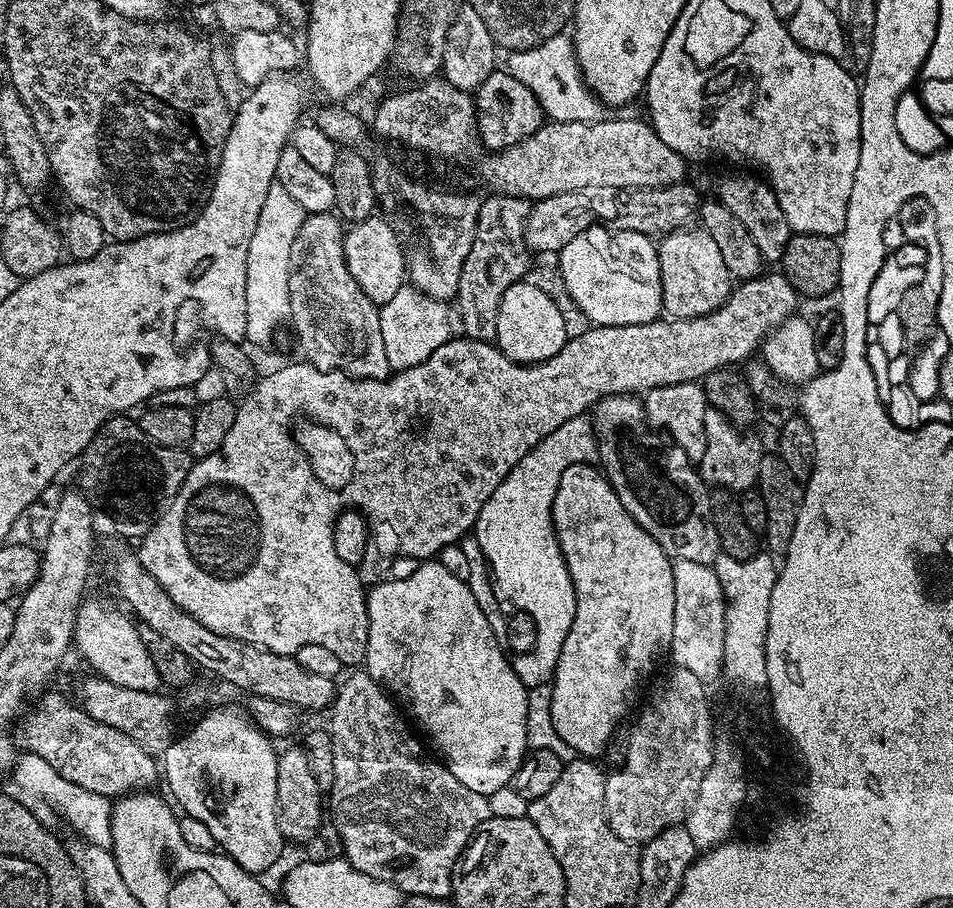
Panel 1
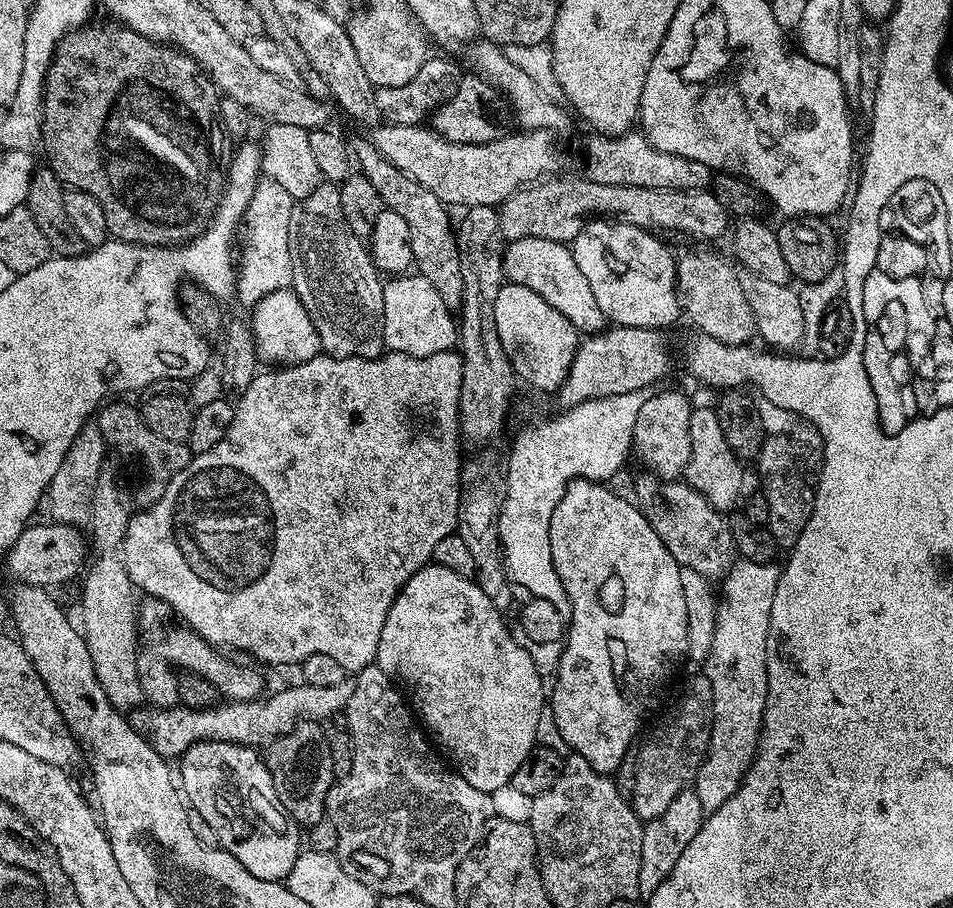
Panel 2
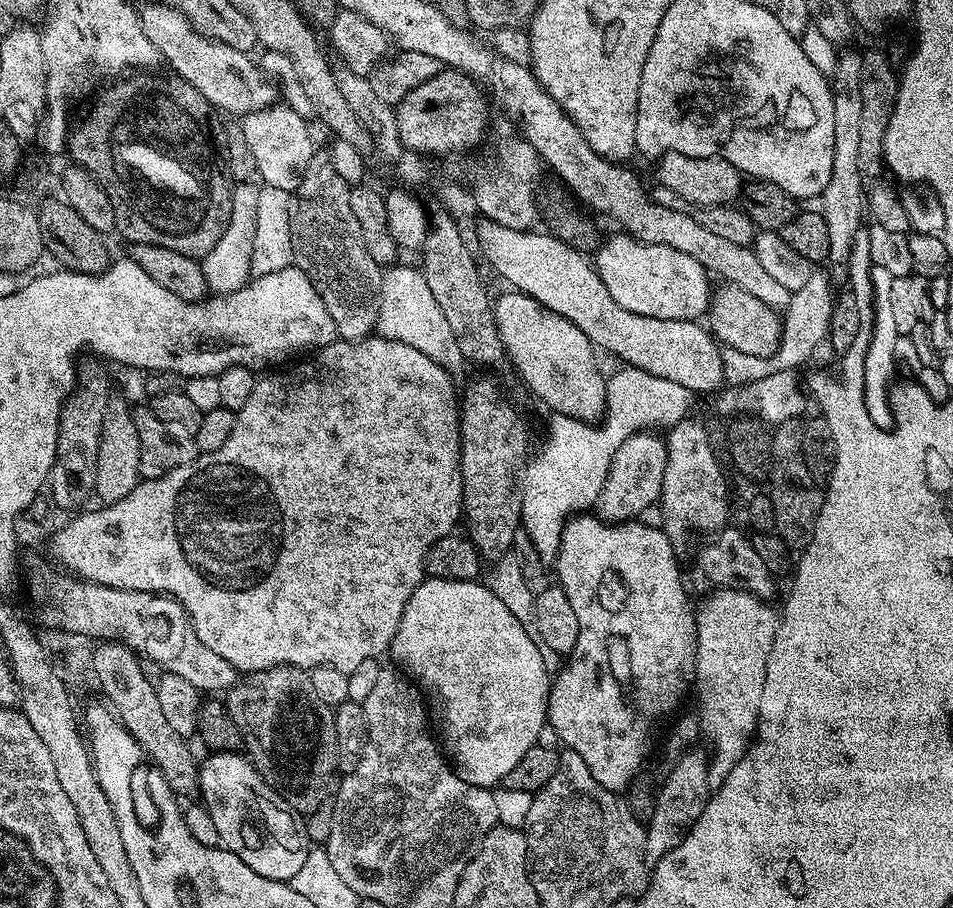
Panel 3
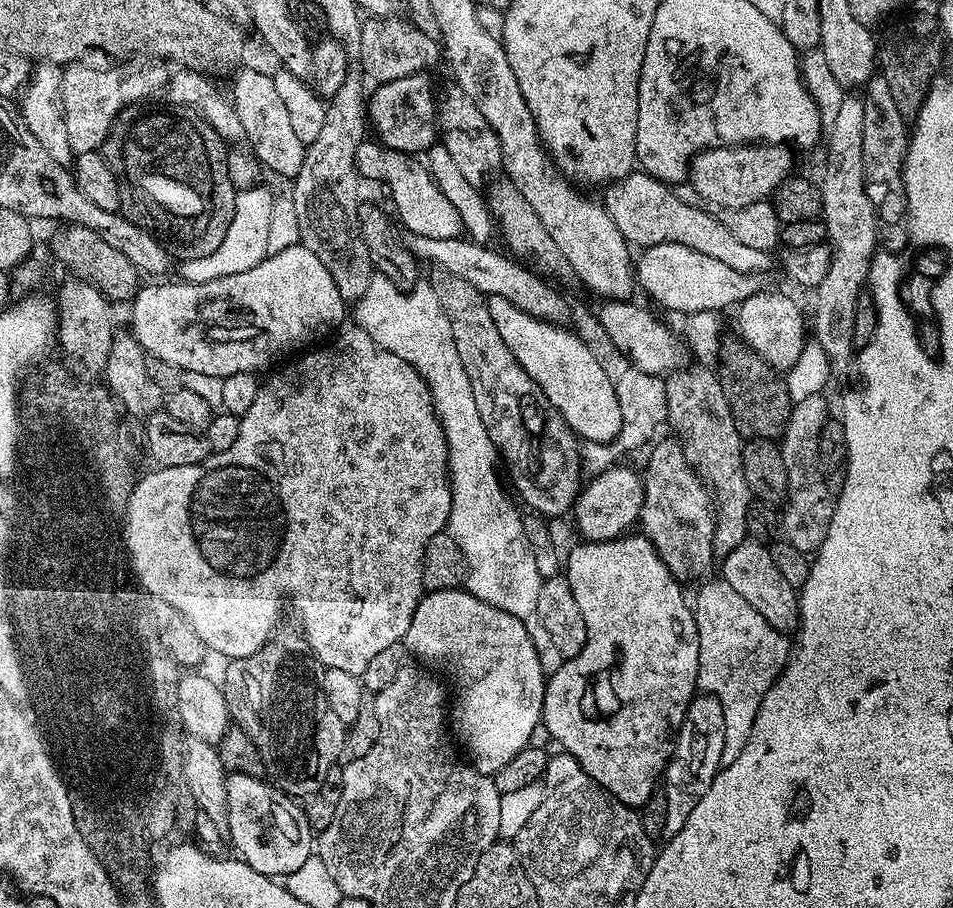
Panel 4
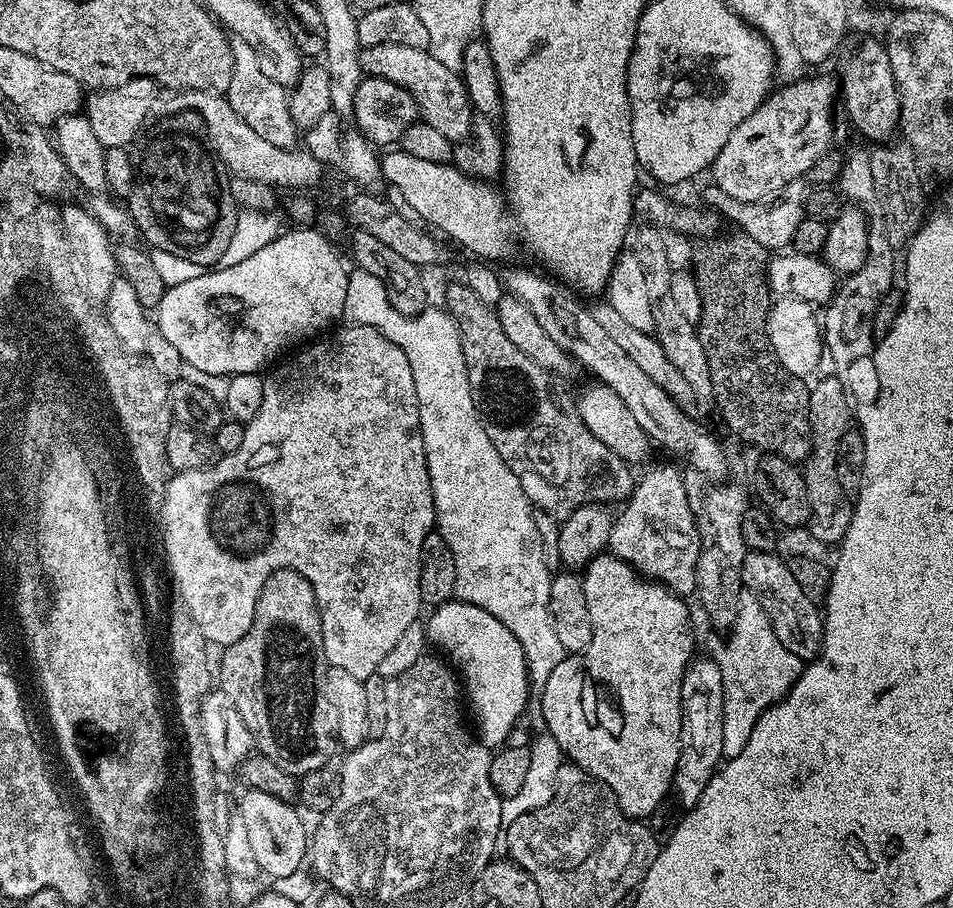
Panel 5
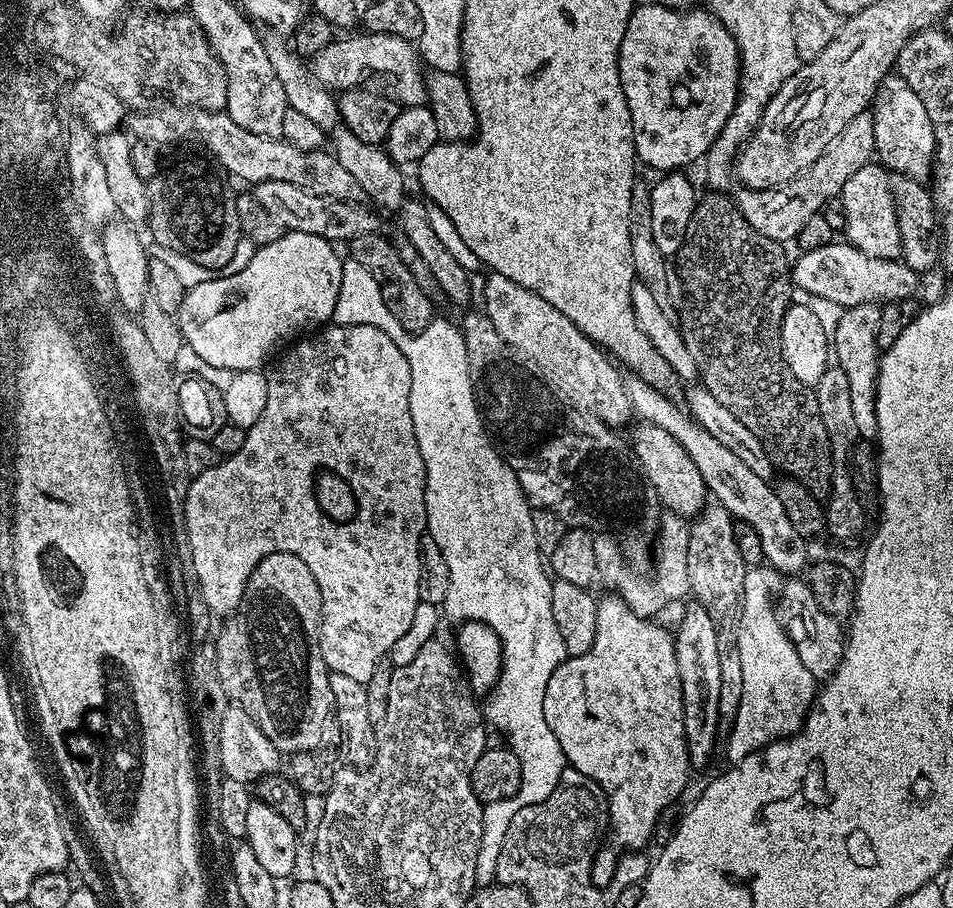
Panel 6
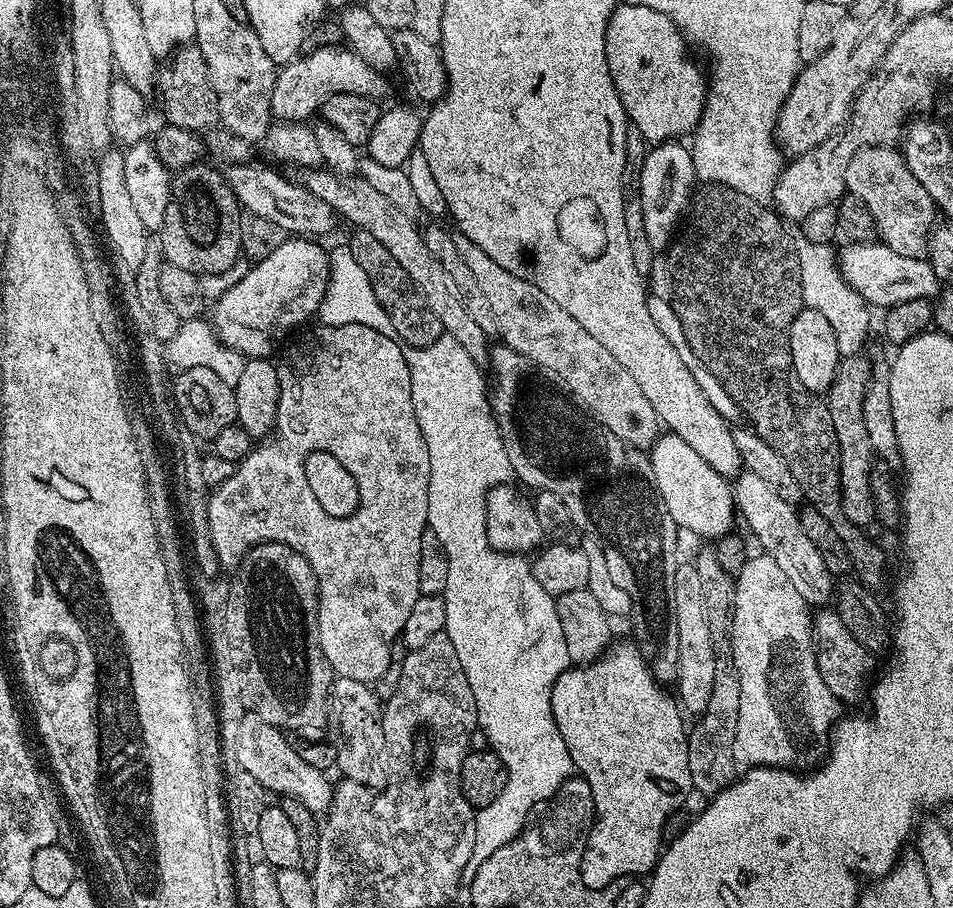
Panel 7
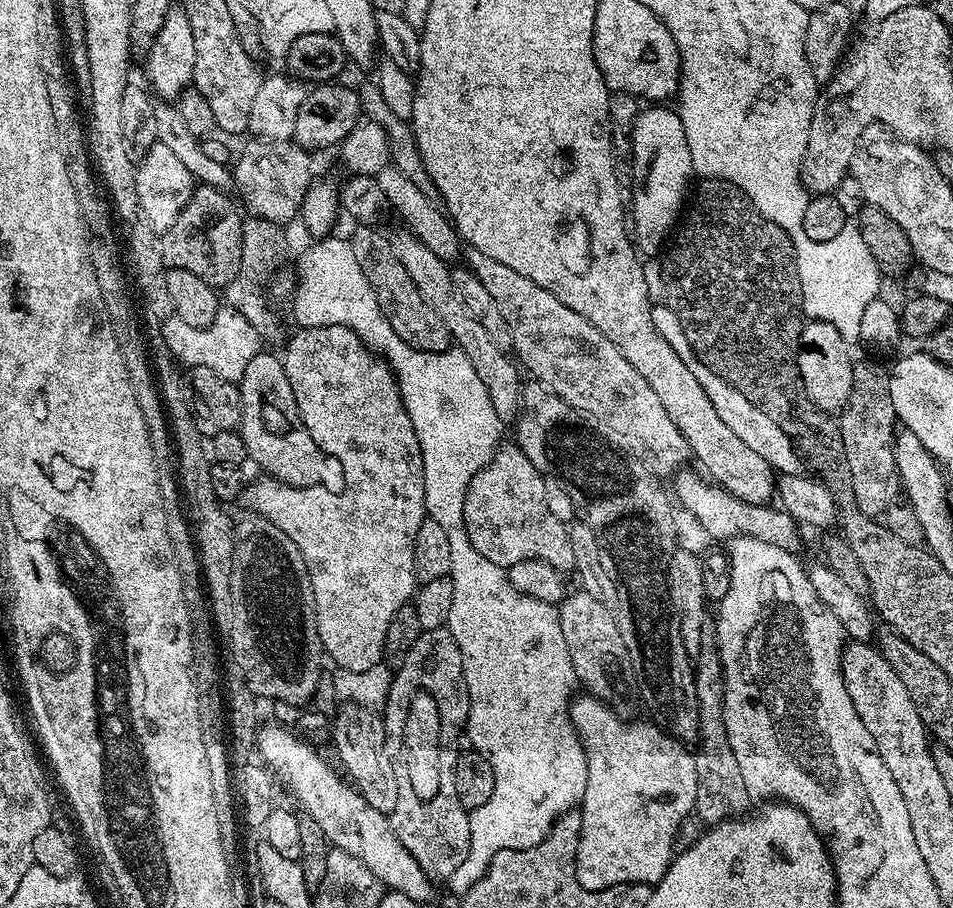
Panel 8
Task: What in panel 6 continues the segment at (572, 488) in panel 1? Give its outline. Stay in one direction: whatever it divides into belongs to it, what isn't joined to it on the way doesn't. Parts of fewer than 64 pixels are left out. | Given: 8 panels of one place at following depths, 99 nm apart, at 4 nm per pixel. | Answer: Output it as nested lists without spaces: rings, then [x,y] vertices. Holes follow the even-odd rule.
[[[615,594],[600,596],[596,609],[594,646],[586,654],[569,656],[550,674],[542,714],[562,746],[565,761],[586,778],[598,782],[608,795],[610,840],[620,850],[640,850],[653,839],[655,824],[662,810],[677,803],[688,784],[688,743],[684,729],[684,699],[678,674],[676,642],[671,631],[655,619],[634,614],[623,598]]]

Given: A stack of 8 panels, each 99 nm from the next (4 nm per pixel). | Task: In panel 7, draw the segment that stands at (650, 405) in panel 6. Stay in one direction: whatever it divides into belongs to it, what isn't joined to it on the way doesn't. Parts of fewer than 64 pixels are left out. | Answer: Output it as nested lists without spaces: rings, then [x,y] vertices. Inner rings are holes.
[[[743,471],[737,475],[733,481],[733,500],[737,507],[739,517],[745,520],[751,532],[756,536],[759,544],[762,546],[761,551],[774,559],[774,562],[781,567],[782,574],[786,575],[794,590],[802,595],[802,598],[809,606],[814,608],[827,607],[834,598],[835,583],[830,572],[825,568],[825,562],[818,550],[814,547],[814,542],[803,533],[799,511],[788,502],[783,501],[771,485],[767,485],[762,478],[753,472]]]

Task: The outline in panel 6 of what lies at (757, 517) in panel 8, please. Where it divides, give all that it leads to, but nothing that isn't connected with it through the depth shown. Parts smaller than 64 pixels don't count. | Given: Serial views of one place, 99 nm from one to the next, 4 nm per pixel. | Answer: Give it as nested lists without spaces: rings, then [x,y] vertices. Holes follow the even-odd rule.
[[[645,422],[637,423],[637,425],[632,436],[630,435],[630,447],[636,453],[636,461],[640,463],[645,478],[652,484],[663,507],[669,513],[685,518],[699,516],[706,507],[704,499],[708,500],[710,495],[702,480],[702,475],[691,461],[690,454],[666,430]]]

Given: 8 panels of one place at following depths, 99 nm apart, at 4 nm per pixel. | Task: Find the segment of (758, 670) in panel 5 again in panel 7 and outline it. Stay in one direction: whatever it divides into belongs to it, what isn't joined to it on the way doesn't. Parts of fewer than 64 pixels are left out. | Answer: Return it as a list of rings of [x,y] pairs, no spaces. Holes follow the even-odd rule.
[[[765,554],[753,555],[742,566],[740,572],[735,573],[736,593],[734,594],[734,606],[732,607],[732,664],[738,674],[738,686],[740,687],[740,701],[738,702],[738,728],[734,734],[734,758],[741,769],[750,768],[783,768],[785,770],[812,770],[825,759],[830,747],[830,737],[834,731],[834,725],[841,715],[841,705],[834,694],[830,692],[818,672],[813,648],[812,626],[813,617],[810,615],[810,606],[803,600],[802,595],[790,584],[786,575],[782,574],[781,567],[774,559]]]

